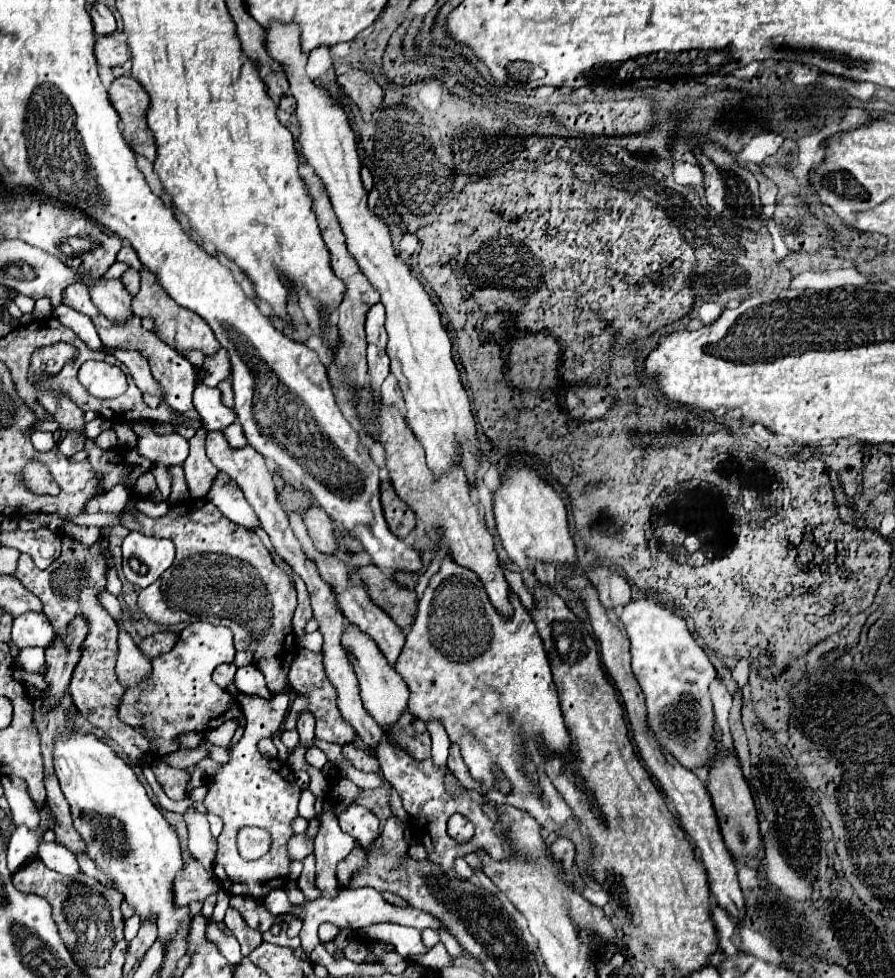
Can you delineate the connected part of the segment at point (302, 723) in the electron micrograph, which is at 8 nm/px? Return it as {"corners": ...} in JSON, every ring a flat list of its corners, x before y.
{"corners":[[302,713,300,719,298,719,298,733,300,733,300,741,304,743,306,749,312,747,312,741,314,741,314,717,312,713]]}

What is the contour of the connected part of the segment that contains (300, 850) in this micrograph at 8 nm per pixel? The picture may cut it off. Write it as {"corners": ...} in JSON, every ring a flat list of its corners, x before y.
{"corners":[[292,835,292,839,288,841,288,853,290,859,302,861,306,855,312,853,312,841,306,839,304,835]]}

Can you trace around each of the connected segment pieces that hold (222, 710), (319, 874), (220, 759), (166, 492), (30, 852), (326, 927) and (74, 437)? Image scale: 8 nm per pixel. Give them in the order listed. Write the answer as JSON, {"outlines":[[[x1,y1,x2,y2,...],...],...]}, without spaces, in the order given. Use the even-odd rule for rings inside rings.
{"outlines":[[[206,621,190,623,180,631,176,647,152,661,148,683,142,689,130,689,124,693,124,709,118,711,118,717,132,727,146,727,152,751,158,757,176,751,174,739,184,731,216,729,228,719,238,719,240,725,244,725,244,715,236,699,226,689,216,687,212,681,212,671,220,663,232,663,234,653,232,631,228,627,216,627],[128,709,130,713,138,715,138,719,128,719]],[[316,797,314,809,320,821,320,831,314,839,316,887,320,887,322,895,336,895,340,887,336,887,336,875,332,875,332,871,336,871,336,863,340,863,358,841,340,829,336,815,328,815,324,797]],[[203,742,202,746,210,751,209,758,218,763,226,763,230,758,228,748,217,747,208,742]],[[154,465,154,467,152,467,152,473,156,475,156,483,158,483,158,489,160,489,162,499,168,501,168,497,170,497,170,475,168,475,166,467]],[[16,827,8,841,8,867,14,873,18,867,28,863,38,855,38,839,42,837,42,829,30,831,28,827]],[[323,923,318,928,318,937,322,942,334,941,340,929,332,923]],[[68,433,58,444,58,448,66,457,82,451,84,447,84,438,78,433]]]}

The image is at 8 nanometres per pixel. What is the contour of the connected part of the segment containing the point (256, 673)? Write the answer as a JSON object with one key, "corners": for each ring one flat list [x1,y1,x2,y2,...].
{"corners":[[253,663,238,668,233,683,240,692,258,694,265,699,273,697,266,687,264,676]]}

